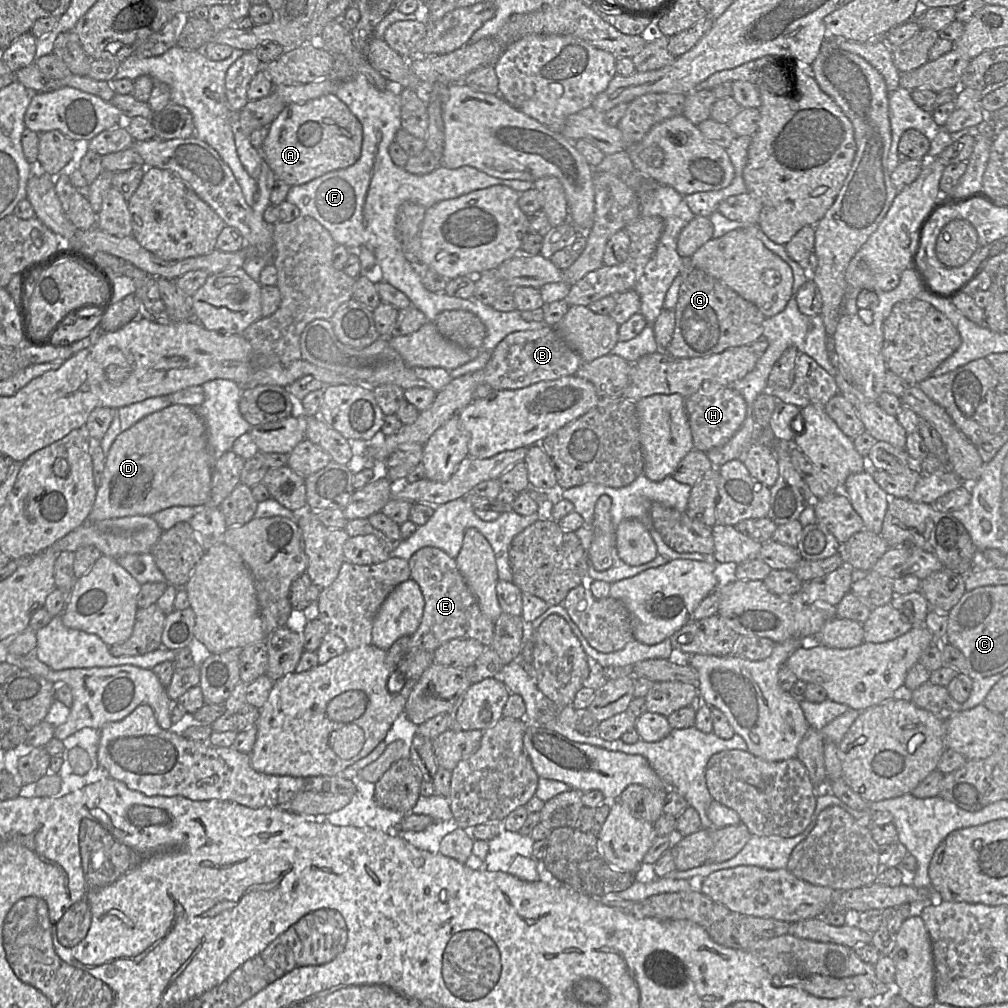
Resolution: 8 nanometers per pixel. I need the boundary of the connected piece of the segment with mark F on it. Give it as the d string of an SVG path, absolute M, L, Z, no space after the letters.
M333 55L334 73L324 79L339 81L334 95L348 106L362 125L361 155L357 162L348 168L329 172L306 184L291 186L286 201L297 206L301 215L316 219L330 232L337 245L343 245L351 251L361 247L368 248L377 260L379 277L403 292L412 304L424 313L428 321L434 322L438 314L446 310L465 310L478 316L487 329L482 346L487 352L492 352L511 333L545 327L543 321L524 320L518 310L501 312L474 298L462 299L449 296L445 291L427 290L422 284L421 268L405 257L396 238L396 215L399 207L405 202L412 202L428 209L438 202L496 185L504 185L522 193L532 189L533 182L495 178L471 166L448 169L439 165L425 175L414 175L405 168L396 166L390 157L389 146L402 128L399 89L376 89L341 55Z

